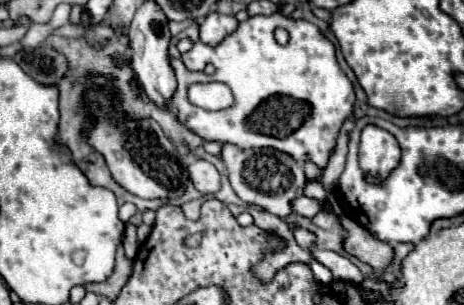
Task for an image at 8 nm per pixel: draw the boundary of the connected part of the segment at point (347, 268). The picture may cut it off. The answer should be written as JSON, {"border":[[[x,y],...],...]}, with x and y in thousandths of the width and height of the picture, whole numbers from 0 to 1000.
{"border":[[[675,826],[675,839],[696,859],[713,885],[722,918],[739,918],[774,934],[784,915],[769,872],[752,859],[748,839],[735,839],[726,826]]]}

